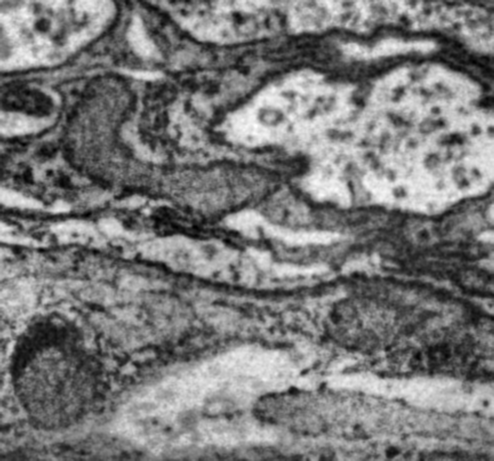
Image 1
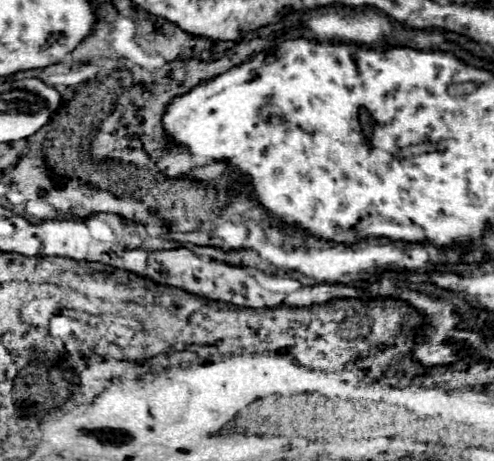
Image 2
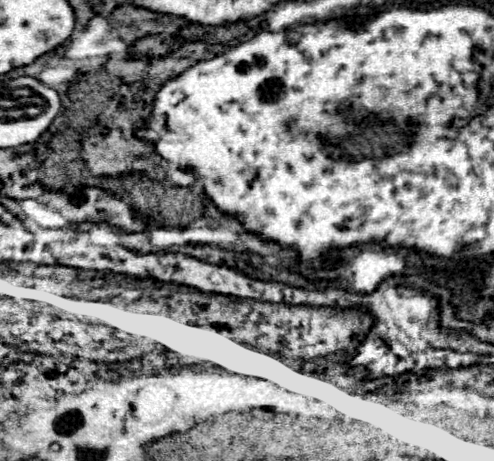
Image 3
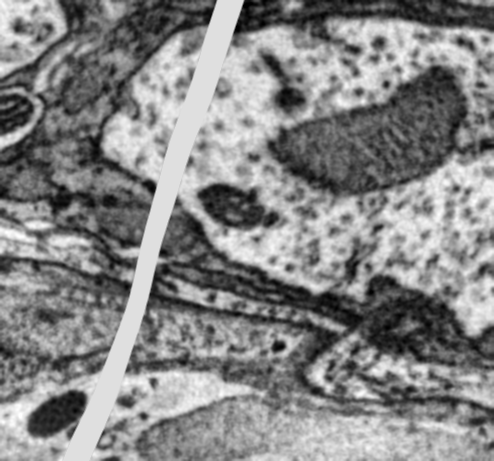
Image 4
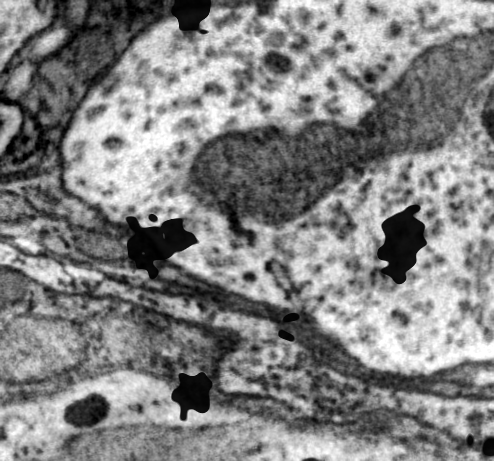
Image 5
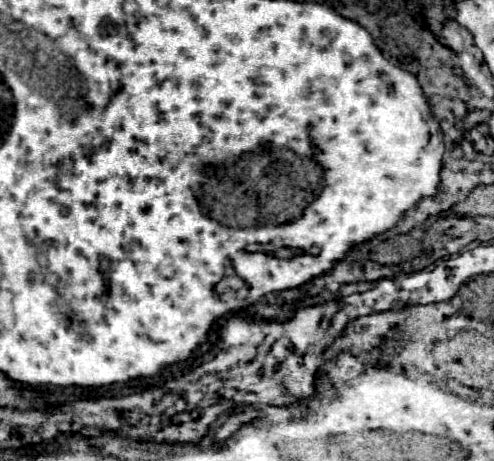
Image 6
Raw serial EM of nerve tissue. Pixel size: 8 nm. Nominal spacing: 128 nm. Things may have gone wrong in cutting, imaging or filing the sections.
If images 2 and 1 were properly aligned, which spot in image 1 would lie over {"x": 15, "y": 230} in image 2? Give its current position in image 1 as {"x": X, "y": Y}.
{"x": 20, "y": 235}

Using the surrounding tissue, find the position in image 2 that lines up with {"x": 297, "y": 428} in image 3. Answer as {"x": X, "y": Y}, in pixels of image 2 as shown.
{"x": 297, "y": 415}

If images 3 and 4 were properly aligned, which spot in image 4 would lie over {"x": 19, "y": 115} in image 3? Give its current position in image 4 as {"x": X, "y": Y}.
{"x": 7, "y": 123}

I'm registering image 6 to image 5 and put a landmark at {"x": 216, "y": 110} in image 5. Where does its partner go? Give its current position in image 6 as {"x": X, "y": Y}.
{"x": 276, "y": 113}

